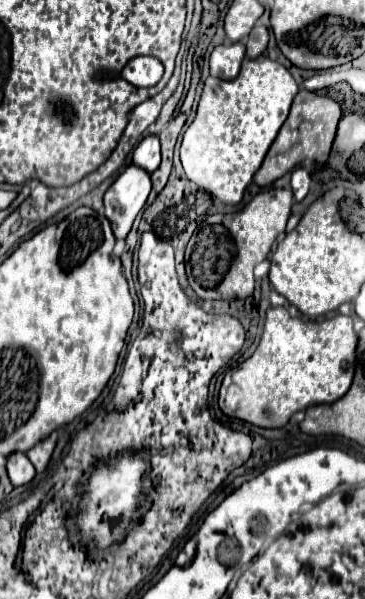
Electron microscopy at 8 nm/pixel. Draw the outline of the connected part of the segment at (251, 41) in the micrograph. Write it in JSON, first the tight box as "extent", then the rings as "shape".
{"extent":[247,24,269,58],"shape":[[[257,24],[257,28],[253,28],[253,32],[247,38],[247,58],[261,56],[267,48],[267,40],[269,40],[267,28],[263,24]]]}

